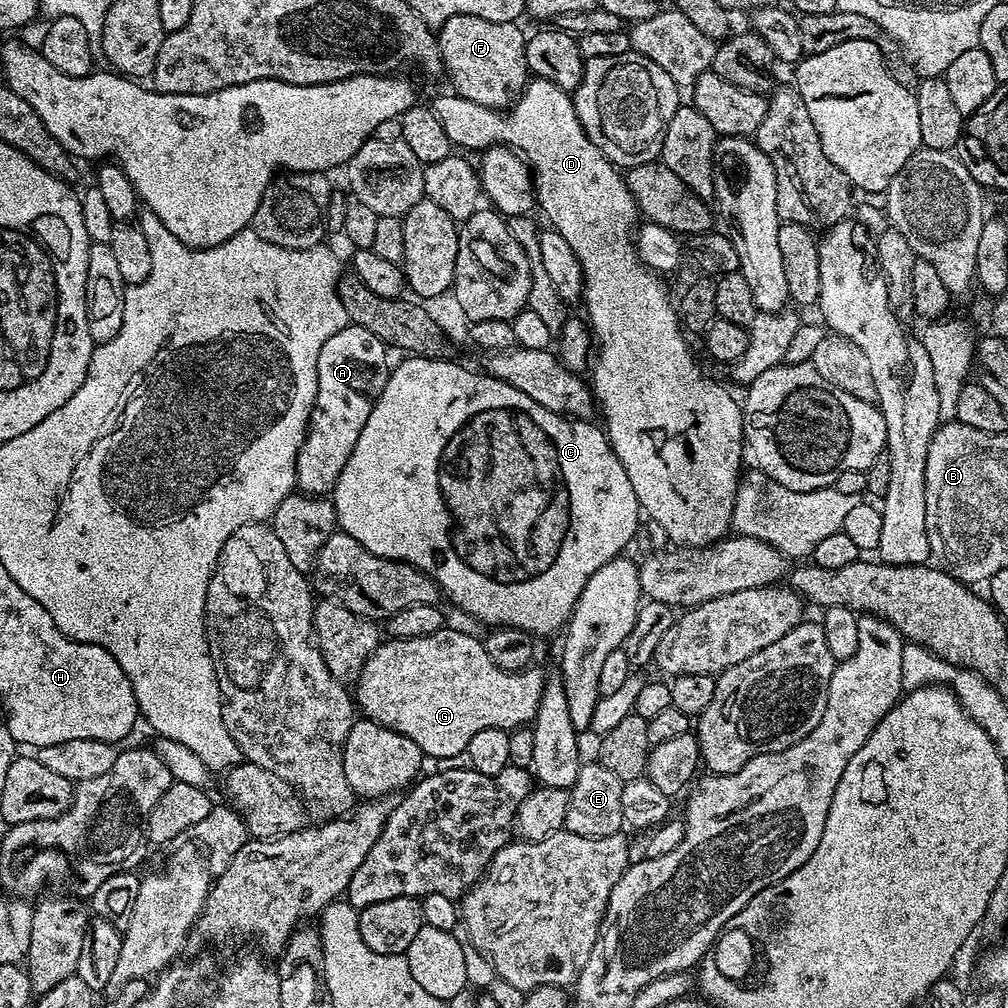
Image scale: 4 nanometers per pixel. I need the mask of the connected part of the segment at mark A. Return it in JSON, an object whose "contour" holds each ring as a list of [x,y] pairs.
{"contour":[[[352,323],[326,338],[326,346],[318,354],[318,394],[296,459],[296,488],[303,495],[327,497],[335,488],[342,466],[350,462],[362,426],[388,381],[388,353],[378,335]]]}

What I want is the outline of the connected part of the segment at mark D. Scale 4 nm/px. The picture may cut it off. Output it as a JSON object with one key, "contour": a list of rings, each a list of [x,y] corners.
{"contour":[[[539,78],[529,79],[528,85],[524,87],[524,92],[517,98],[515,104],[507,110],[478,106],[478,102],[470,102],[466,98],[455,94],[447,95],[438,97],[434,102],[431,101],[430,107],[435,112],[438,122],[442,122],[442,130],[446,130],[446,134],[452,139],[453,145],[456,145],[459,149],[462,147],[483,150],[492,148],[495,144],[502,144],[505,148],[511,148],[519,152],[524,157],[529,169],[534,173],[534,191],[539,211],[544,211],[544,216],[548,219],[547,223],[557,232],[560,232],[562,238],[566,238],[566,242],[570,242],[570,250],[574,250],[574,254],[582,266],[582,274],[584,275],[582,308],[588,311],[586,320],[590,325],[596,347],[594,363],[590,368],[590,373],[592,372],[592,376],[590,375],[592,395],[598,405],[598,412],[604,415],[602,427],[608,437],[610,446],[614,450],[614,454],[618,454],[618,462],[622,462],[622,466],[626,470],[626,478],[630,478],[630,486],[634,486],[634,494],[638,498],[641,509],[646,513],[647,519],[649,516],[650,519],[656,520],[657,526],[676,543],[673,544],[676,546],[702,549],[725,539],[732,528],[732,507],[736,501],[736,486],[739,484],[742,475],[740,455],[745,455],[746,452],[744,409],[739,399],[735,400],[718,381],[704,376],[703,370],[696,365],[696,360],[692,357],[691,350],[688,349],[687,338],[689,339],[689,337],[681,325],[678,308],[673,297],[672,300],[668,297],[668,292],[664,289],[663,282],[660,281],[663,279],[653,272],[647,264],[644,264],[640,260],[640,255],[636,253],[634,229],[638,224],[638,209],[636,200],[630,194],[627,179],[622,175],[621,169],[608,161],[598,150],[598,146],[594,146],[594,142],[590,142],[590,138],[578,122],[573,97],[562,91],[558,86],[554,86],[554,82]]]}

